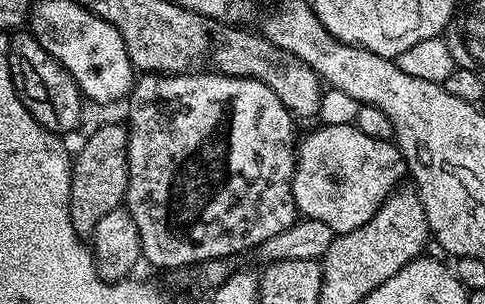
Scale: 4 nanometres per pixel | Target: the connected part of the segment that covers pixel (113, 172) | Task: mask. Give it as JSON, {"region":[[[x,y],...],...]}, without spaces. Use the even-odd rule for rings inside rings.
{"region":[[[124,124],[101,125],[86,139],[85,146],[72,158],[69,210],[71,223],[77,233],[92,235],[95,223],[99,223],[99,219],[107,215],[107,211],[122,208],[129,182],[128,142],[129,131]]]}

